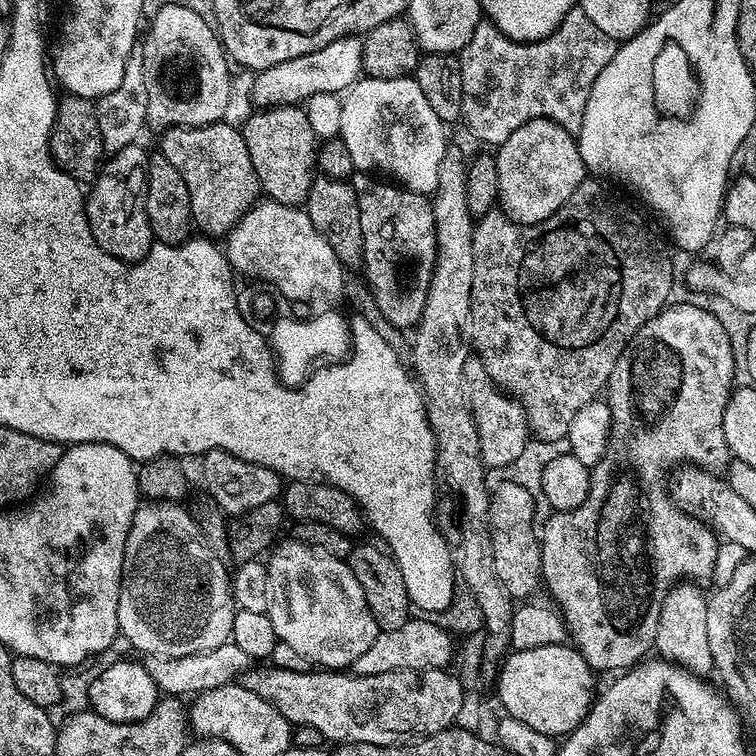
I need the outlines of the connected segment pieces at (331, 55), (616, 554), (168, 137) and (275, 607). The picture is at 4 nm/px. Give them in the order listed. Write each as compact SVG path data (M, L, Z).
M343 36L302 58L270 66L255 73L252 84L252 100L256 106L275 106L307 101L308 97L323 92L343 93L352 87L361 75L363 62L363 39L360 36Z
M676 302L671 306L666 306L654 318L647 320L632 335L628 345L622 350L618 362L614 362L614 370L608 379L606 399L608 409L612 415L610 451L605 455L604 459L599 460L597 464L591 465L590 494L586 494L586 502L582 502L582 506L578 506L569 512L552 512L549 515L549 520L545 522L544 528L542 524L539 538L540 575L543 587L545 589L548 587L552 591L552 596L556 599L556 602L554 602L555 607L564 619L567 635L570 637L571 643L580 651L582 658L586 658L586 662L592 667L593 672L597 674L603 674L603 672L616 674L645 659L656 647L660 607L668 589L677 582L701 582L700 580L704 579L707 581L715 568L715 559L718 558L721 545L717 533L709 525L697 519L695 515L677 507L673 497L666 491L666 484L664 488L663 480L664 471L667 470L668 464L695 466L707 469L713 474L727 469L730 463L730 453L726 442L726 434L722 434L722 414L726 414L726 402L731 398L734 391L734 381L738 367L737 353L735 356L732 352L736 353L733 340L728 336L728 331L725 330L724 324L714 314L708 313L705 309L696 305Z
M217 122L215 124L203 124L197 128L166 128L164 136L158 144L158 150L172 163L178 174L186 182L186 190L190 190L190 210L192 222L197 229L200 228L205 237L224 238L241 216L261 199L262 193L258 174L254 174L254 164L250 162L250 154L246 150L243 131L229 122Z
M289 538L279 544L280 541L271 549L266 560L268 583L275 595L276 592L280 595L280 600L269 599L267 610L277 641L310 658L313 666L324 670L347 669L358 658L362 658L362 654L366 654L367 648L381 632L374 622L374 614L370 614L366 594L362 594L362 586L358 586L358 578L354 578L354 570L350 570L347 560L334 558L321 548L311 548L301 540Z

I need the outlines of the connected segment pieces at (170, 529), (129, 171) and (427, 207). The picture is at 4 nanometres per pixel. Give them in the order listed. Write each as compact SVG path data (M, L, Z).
M147 501L141 503L132 516L130 532L126 538L126 550L124 551L122 574L120 575L120 593L118 594L119 635L123 639L125 636L138 651L144 652L145 657L182 658L186 654L198 654L206 650L214 650L214 646L227 644L232 635L232 623L238 611L232 598L229 569L224 569L223 562L219 560L218 552L210 546L210 542L205 538L200 524L195 520L195 515L189 509L187 511L182 507L184 506L175 501Z
M139 143L126 146L122 150L111 153L103 161L102 167L96 174L95 180L91 181L87 189L84 201L84 213L90 222L90 234L94 234L94 242L119 260L125 260L127 264L136 264L152 249L154 237L150 230L150 218L146 214L146 190L148 189L148 158L149 149L140 148Z
M368 174L353 175L350 187L358 202L364 251L362 269L372 300L386 323L411 329L422 318L436 265L436 227L431 199L423 192L411 192Z

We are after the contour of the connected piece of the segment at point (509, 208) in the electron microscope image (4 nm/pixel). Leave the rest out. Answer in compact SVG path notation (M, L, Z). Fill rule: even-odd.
M531 120L495 149L498 204L514 222L537 224L554 214L578 190L586 169L577 137L553 120Z

